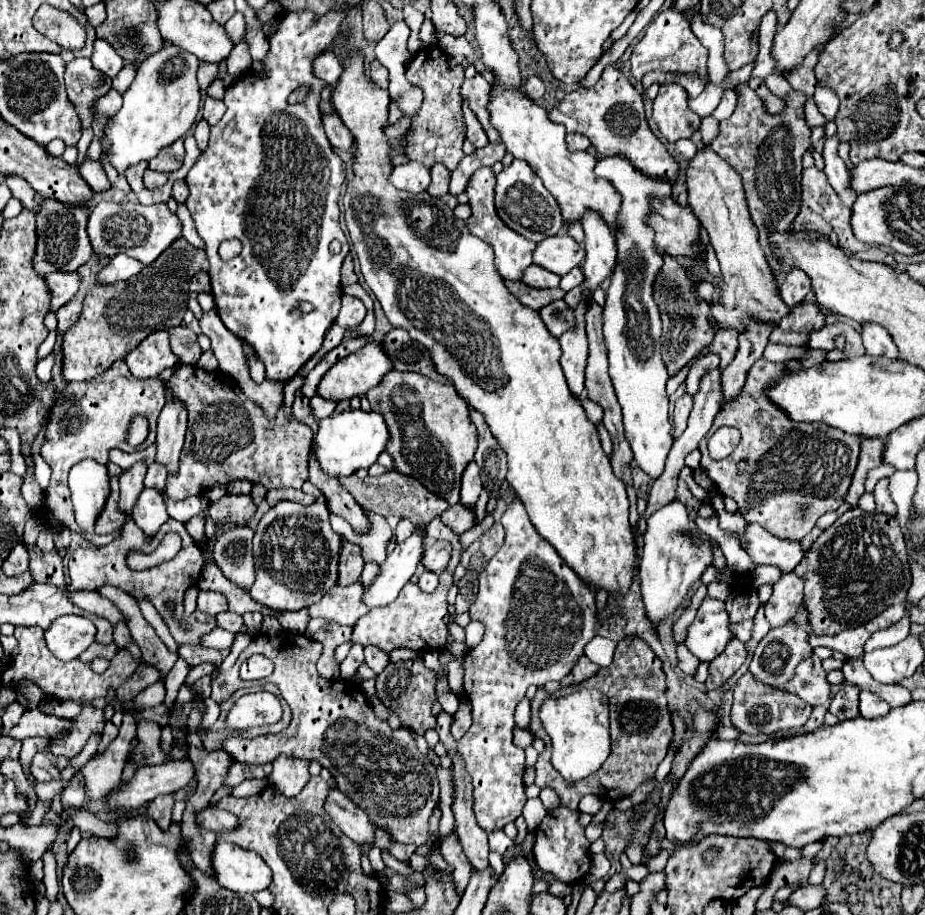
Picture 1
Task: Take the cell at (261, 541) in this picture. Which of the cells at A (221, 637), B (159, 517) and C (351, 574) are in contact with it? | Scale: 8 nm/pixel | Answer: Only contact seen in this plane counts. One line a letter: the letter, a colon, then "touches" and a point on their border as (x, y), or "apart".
A: apart
B: apart
C: touches (338, 563)

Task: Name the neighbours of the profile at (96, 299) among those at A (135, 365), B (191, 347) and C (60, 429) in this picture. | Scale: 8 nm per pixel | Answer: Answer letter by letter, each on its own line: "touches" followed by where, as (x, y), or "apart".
A: touches (143, 339)
B: touches (174, 325)
C: touches (99, 374)

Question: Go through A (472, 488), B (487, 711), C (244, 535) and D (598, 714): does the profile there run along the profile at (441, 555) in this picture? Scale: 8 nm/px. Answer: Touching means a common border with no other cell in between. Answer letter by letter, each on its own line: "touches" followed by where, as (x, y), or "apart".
A: apart
B: apart
C: apart
D: apart

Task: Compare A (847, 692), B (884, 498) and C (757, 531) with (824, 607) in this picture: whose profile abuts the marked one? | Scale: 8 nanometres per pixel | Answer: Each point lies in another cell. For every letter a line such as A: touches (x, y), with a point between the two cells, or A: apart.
A: apart
B: touches (885, 513)
C: touches (800, 563)

